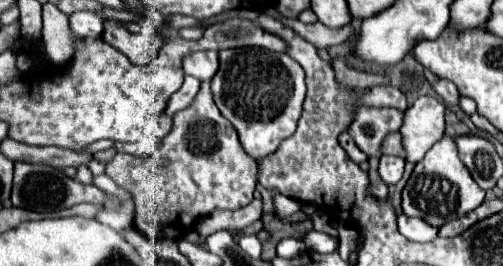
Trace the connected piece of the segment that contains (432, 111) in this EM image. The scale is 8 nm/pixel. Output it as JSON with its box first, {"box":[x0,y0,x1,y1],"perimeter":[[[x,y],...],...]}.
{"box":[400,96,444,162],"perimeter":[[[420,96],[412,108],[404,112],[404,124],[400,128],[408,162],[420,162],[432,144],[444,134],[444,102],[434,96]]]}

